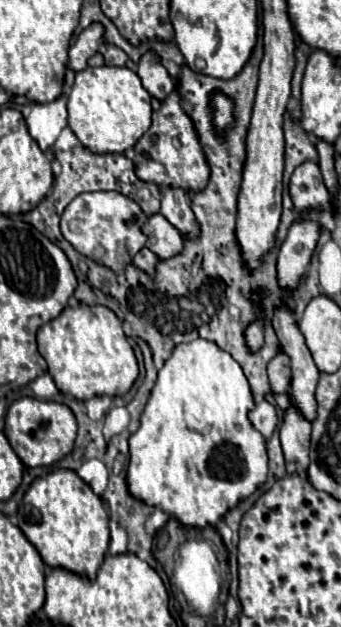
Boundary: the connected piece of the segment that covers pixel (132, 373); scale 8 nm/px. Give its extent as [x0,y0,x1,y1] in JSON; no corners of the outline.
[37,303,139,401]

